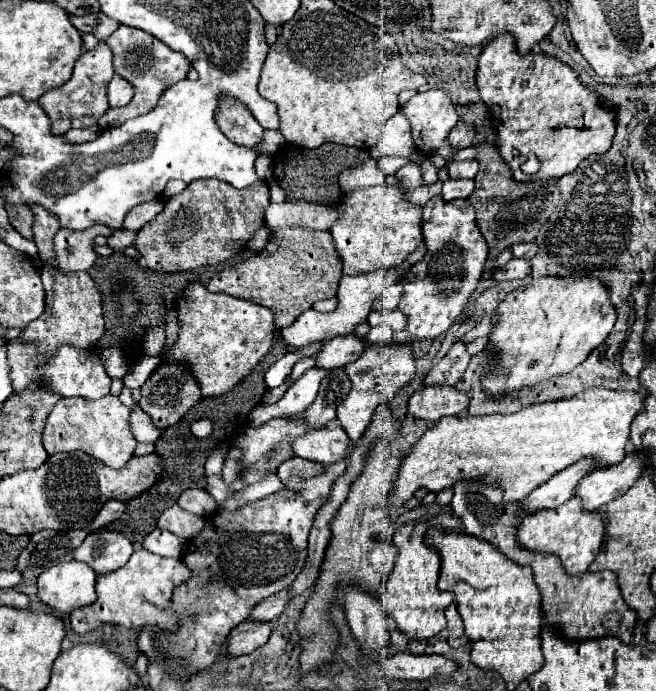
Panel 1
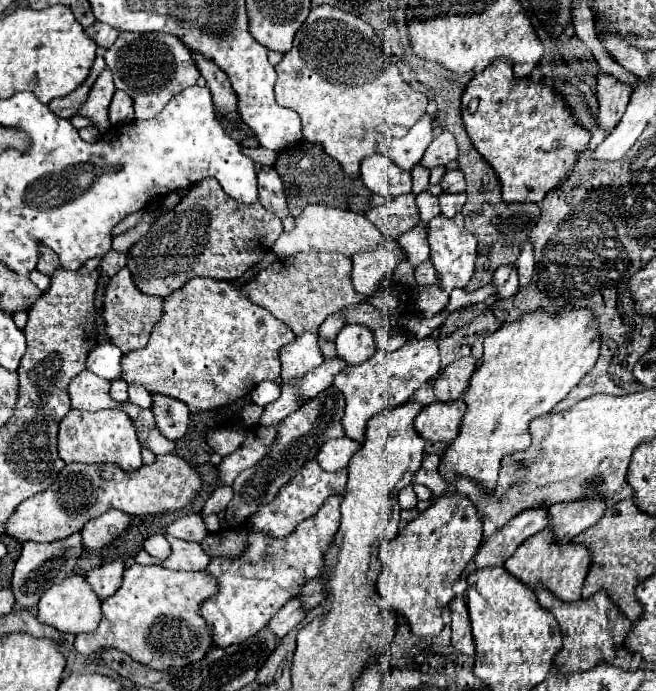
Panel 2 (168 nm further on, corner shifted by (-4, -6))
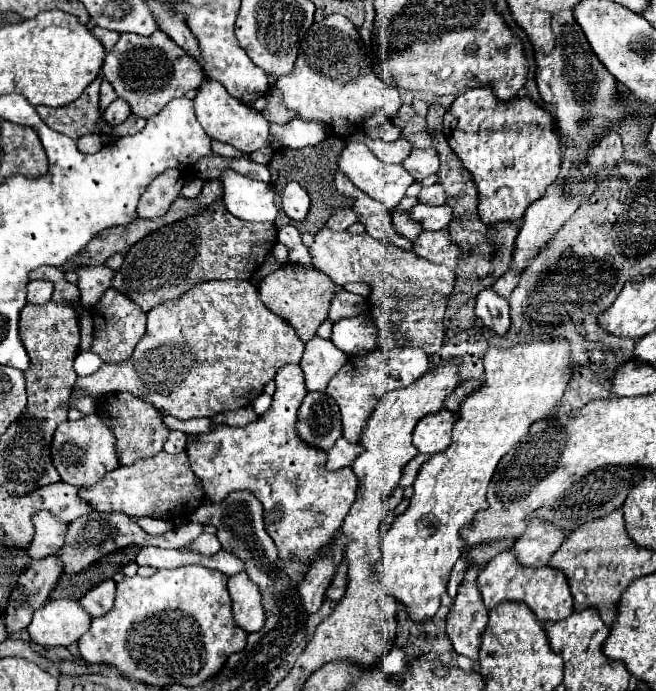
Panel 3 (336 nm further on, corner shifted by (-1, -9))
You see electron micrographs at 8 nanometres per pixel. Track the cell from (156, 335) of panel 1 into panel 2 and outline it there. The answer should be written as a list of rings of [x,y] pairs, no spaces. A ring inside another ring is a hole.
[[[206,178],[204,182],[192,186],[188,196],[182,198],[172,212],[160,216],[158,222],[152,224],[148,234],[130,248],[126,268],[132,272],[132,280],[140,292],[148,296],[166,298],[168,294],[182,288],[188,280],[196,276],[206,276],[216,280],[240,278],[248,268],[258,264],[266,252],[270,252],[272,244],[280,234],[282,234],[282,222],[280,218],[276,218],[276,214],[268,212],[262,204],[244,206],[236,202],[234,198],[224,194],[222,186],[214,178]]]

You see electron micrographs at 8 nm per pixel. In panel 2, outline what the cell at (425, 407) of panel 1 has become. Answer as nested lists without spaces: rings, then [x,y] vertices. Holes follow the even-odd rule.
[[[462,400],[434,402],[416,416],[414,428],[424,440],[452,442],[458,436],[458,428],[464,412],[466,406]]]

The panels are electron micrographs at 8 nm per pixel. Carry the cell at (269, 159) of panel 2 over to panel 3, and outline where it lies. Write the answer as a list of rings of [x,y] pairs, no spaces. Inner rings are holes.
[[[213,141],[213,153],[215,155],[221,155],[221,157],[243,157],[245,153],[241,153],[239,149],[227,145],[227,143],[219,143],[219,141]]]

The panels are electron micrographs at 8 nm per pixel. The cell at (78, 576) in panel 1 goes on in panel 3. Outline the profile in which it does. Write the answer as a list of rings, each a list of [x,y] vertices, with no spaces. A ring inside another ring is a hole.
[[[61,597],[47,601],[33,613],[27,627],[31,639],[41,645],[63,645],[75,643],[91,625],[91,615],[85,613],[79,599]]]

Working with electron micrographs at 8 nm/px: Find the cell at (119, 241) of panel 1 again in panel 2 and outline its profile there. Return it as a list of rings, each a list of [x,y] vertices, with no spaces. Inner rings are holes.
[[[110,250],[110,252],[102,258],[98,270],[100,270],[100,274],[104,274],[104,276],[114,276],[114,274],[116,274],[118,270],[122,270],[124,266],[126,266],[126,254],[116,252],[116,250]]]

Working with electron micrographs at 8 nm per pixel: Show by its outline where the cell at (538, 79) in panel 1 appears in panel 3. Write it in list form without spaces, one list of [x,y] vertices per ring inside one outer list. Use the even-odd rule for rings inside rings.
[[[473,87],[459,95],[449,113],[445,115],[445,135],[451,149],[463,161],[465,169],[471,171],[479,189],[479,215],[485,223],[495,221],[517,221],[525,215],[525,209],[545,193],[545,189],[557,181],[563,157],[561,135],[555,131],[555,119],[531,97],[513,97],[501,101],[489,87]]]

